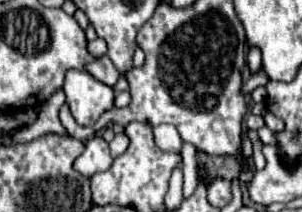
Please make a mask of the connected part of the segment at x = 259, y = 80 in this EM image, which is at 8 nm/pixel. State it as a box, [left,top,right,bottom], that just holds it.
[241,72,269,94]

